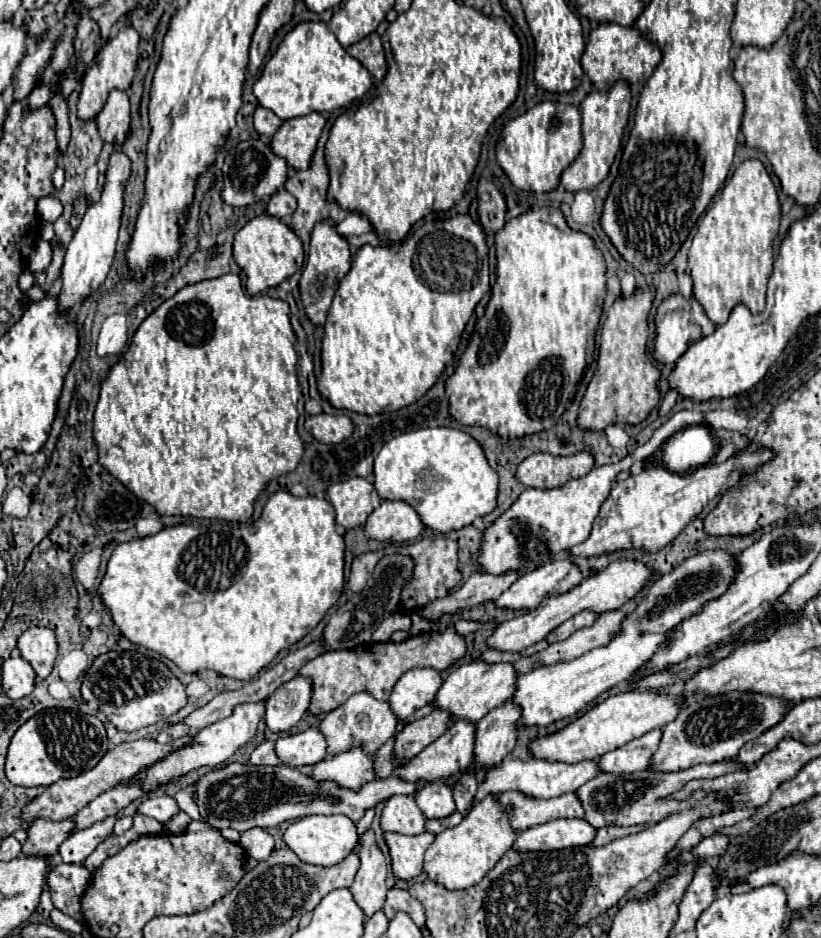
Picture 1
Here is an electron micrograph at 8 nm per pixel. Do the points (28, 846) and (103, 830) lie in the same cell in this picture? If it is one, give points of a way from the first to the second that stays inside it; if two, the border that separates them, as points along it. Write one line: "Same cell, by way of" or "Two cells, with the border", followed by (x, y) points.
Two cells, with the border (57, 857), (58, 848), (61, 846), (61, 843), (64, 843), (64, 840), (66, 838), (69, 838), (69, 835), (72, 835), (72, 832), (74, 832)

